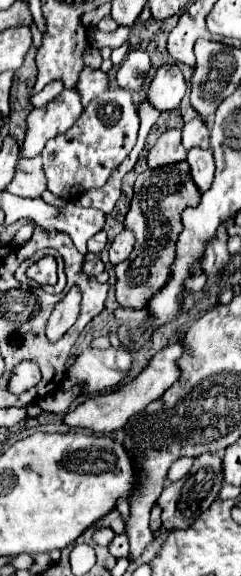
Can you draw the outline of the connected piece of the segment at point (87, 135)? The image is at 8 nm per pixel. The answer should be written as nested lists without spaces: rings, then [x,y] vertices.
[[[120,87],[108,89],[92,99],[80,119],[66,133],[50,139],[40,153],[48,191],[64,199],[76,199],[90,189],[104,187],[110,173],[136,145],[138,123],[140,119],[130,91]]]

